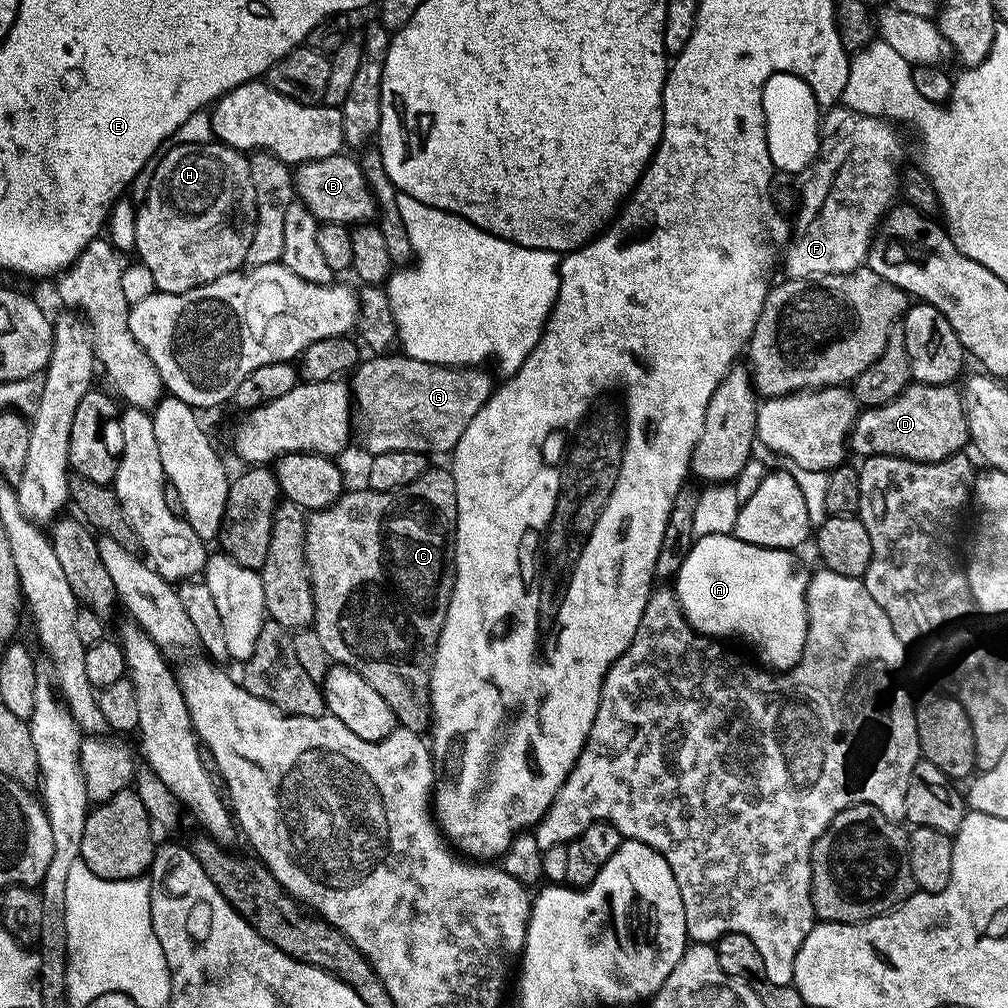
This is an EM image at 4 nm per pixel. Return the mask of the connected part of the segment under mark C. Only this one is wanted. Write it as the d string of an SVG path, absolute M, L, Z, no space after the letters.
M429 467L427 472L410 482L402 485L401 488L395 488L389 492L374 492L371 490L363 490L364 492L345 491L336 501L329 504L326 508L317 508L307 517L304 525L304 566L308 570L308 583L312 590L312 624L314 631L318 634L321 646L328 651L329 657L335 661L341 662L353 668L358 674L362 674L362 678L366 678L370 682L370 686L374 686L374 690L378 690L378 694L382 694L382 698L386 698L386 706L390 706L393 716L396 717L399 727L408 728L412 732L423 733L430 724L430 669L432 666L432 649L435 648L437 640L440 638L440 627L444 625L444 615L448 609L448 593L450 591L450 553L453 551L456 542L456 515L458 514L458 498L456 497L456 487L454 486L454 478L451 471L447 467L436 468Z

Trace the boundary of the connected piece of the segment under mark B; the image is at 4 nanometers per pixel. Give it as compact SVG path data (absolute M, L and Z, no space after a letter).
M346 154L306 161L294 172L294 196L315 214L317 221L345 226L367 225L377 219L376 200L359 163Z

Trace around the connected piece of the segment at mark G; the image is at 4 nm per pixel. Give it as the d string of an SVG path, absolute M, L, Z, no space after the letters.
M403 354L392 355L369 355L369 360L365 359L354 372L356 388L364 395L364 412L368 415L369 453L405 449L425 454L451 453L458 438L466 434L470 418L491 398L491 378L476 366L448 367L416 361Z

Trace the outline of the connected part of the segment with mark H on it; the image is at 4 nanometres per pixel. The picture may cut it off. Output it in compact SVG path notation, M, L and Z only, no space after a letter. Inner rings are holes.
M219 142L177 144L160 156L149 192L136 213L134 249L139 263L154 274L157 289L185 292L237 271L247 261L256 225L248 161L243 151ZM152 228L160 228L162 236L150 236ZM162 238L168 242L150 242Z

